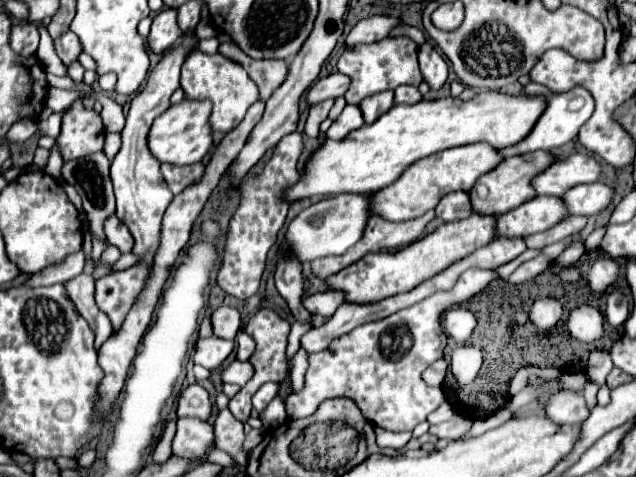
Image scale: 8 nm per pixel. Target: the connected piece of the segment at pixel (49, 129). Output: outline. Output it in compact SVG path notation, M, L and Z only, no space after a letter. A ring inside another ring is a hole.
M66 110L54 112L46 122L40 122L40 124L38 124L38 130L40 130L42 134L46 134L46 136L58 138L58 134L60 134L60 122L62 122L62 116L64 116L64 114L66 114Z

